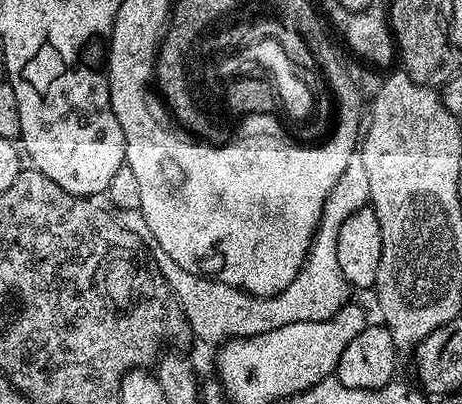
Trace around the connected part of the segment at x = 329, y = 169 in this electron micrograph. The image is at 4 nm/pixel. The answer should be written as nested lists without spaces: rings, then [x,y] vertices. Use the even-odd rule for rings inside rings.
[[[311,23],[308,33],[311,35],[311,43],[319,46],[320,52],[329,64],[331,74],[336,74],[335,85],[339,93],[344,96],[331,125],[333,134],[322,145],[305,145],[309,143],[302,143],[300,140],[277,131],[274,123],[270,122],[268,118],[252,118],[250,121],[245,121],[245,141],[241,141],[241,145],[229,145],[229,149],[197,149],[197,145],[195,145],[185,155],[135,157],[133,162],[130,163],[131,171],[135,171],[135,176],[139,179],[140,211],[143,219],[147,219],[147,227],[151,227],[151,235],[155,235],[155,239],[159,239],[159,247],[163,247],[163,251],[167,251],[167,255],[171,255],[171,259],[175,259],[175,263],[179,263],[179,267],[183,267],[183,271],[191,271],[206,279],[216,279],[221,282],[222,286],[228,287],[230,290],[242,289],[245,292],[242,294],[252,295],[257,299],[269,299],[278,293],[282,293],[287,287],[287,283],[291,283],[291,279],[295,279],[295,275],[305,264],[305,258],[309,256],[309,251],[313,247],[313,239],[317,235],[317,226],[321,223],[321,212],[325,209],[325,200],[329,198],[331,187],[335,187],[335,183],[339,183],[339,175],[343,175],[343,169],[347,167],[351,155],[358,148],[359,134],[361,133],[359,119],[363,110],[361,99],[357,96],[357,85],[353,82],[348,67],[336,57],[337,49],[333,46],[332,39],[323,36],[325,28],[326,26],[322,23]]]

